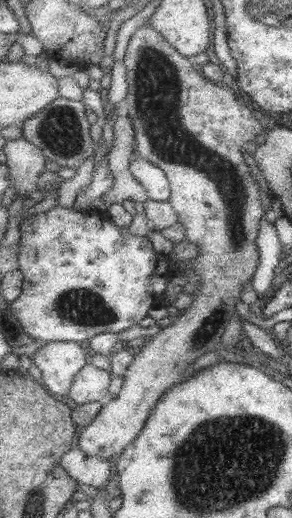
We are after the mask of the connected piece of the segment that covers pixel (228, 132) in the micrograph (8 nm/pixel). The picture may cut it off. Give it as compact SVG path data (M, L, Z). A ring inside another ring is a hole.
M149 23L138 29L134 34L134 37L131 37L124 63L127 67L127 77L129 82L129 94L125 100L125 113L127 113L133 121L132 125L134 126L135 138L137 141L135 149L142 158L150 160L154 165L161 167L166 172L173 191L169 200L174 206L176 213L179 215L179 221L186 226L187 239L192 240L192 243L199 245L200 255L192 261L194 272L198 276L198 288L196 289L196 292L193 293L194 301L192 301L190 307L182 311L172 325L162 329L151 341L149 341L149 343L144 343L143 346L137 348L134 361L129 365L128 371L124 377L124 385L119 391L119 394L114 398L114 401L107 403L104 409L100 411L100 415L98 415L97 419L94 419L89 426L83 427L83 431L79 434L79 448L86 453L86 455L103 457L104 459L112 459L114 455L120 455L132 443L132 441L136 441L136 439L140 437L140 434L145 430L146 421L148 421L152 409L158 406L161 397L169 389L176 387L178 384L192 377L194 371L191 367L196 363L196 359L200 359L200 357L206 355L206 353L217 352L220 350L220 346L222 346L222 335L224 335L228 323L234 319L234 315L237 315L236 304L241 302L240 293L242 291L242 286L245 281L252 283L254 275L256 275L256 271L258 271L258 265L260 265L260 249L258 249L257 239L259 236L259 229L261 228L261 219L266 215L266 212L264 212L266 199L260 190L258 181L252 177L252 171L250 171L250 167L248 167L248 163L246 163L246 157L244 157L244 153L242 153L240 147L244 147L246 143L254 141L254 139L256 139L258 135L262 135L262 133L265 135L268 134L270 129L264 127L264 125L256 119L258 115L254 115L246 105L242 105L242 103L238 101L236 88L231 90L228 87L222 87L222 84L216 84L213 81L210 81L201 72L198 66L193 62L190 62L190 58L182 55L173 45L170 45L170 43L166 41L166 38L159 31L156 31L151 27Z

